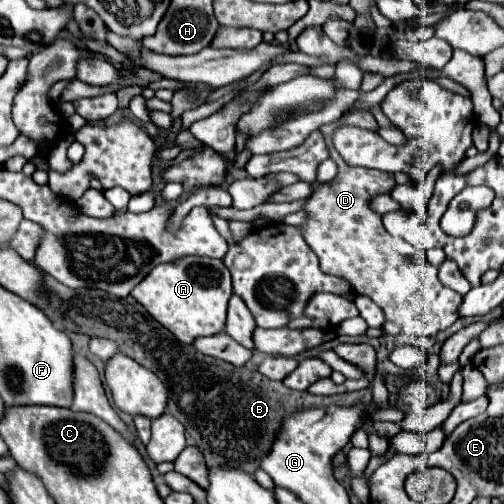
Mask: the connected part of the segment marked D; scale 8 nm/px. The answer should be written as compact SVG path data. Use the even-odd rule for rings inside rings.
M354 110L350 114L344 114L340 120L332 122L332 124L320 126L320 132L324 134L328 150L330 150L330 158L338 166L338 174L332 182L320 184L314 190L312 200L306 202L304 212L310 218L306 218L300 224L304 240L314 250L314 254L320 258L320 266L326 274L344 278L358 294L364 294L370 300L374 300L382 308L386 320L398 322L402 326L404 334L434 336L440 330L446 330L448 326L452 326L456 322L456 318L458 318L456 310L462 302L462 296L458 292L440 284L438 268L428 262L427 250L416 248L416 242L420 240L420 236L424 232L416 230L416 215L427 213L428 201L442 170L440 166L435 166L428 173L426 180L419 186L416 185L416 210L405 212L400 207L400 210L396 212L380 216L378 212L374 212L370 208L370 198L374 198L376 194L390 194L396 186L394 176L388 172L382 172L382 170L370 170L370 168L346 164L332 144L332 132L340 124L352 124L352 126L360 126L360 128L366 128L372 132L378 130L374 116L364 110ZM388 232L391 236L396 236L398 254L390 248ZM404 257L412 261L413 258L417 260L414 260L414 264L410 264L410 260L406 260ZM418 257L422 257L422 260L418 260Z

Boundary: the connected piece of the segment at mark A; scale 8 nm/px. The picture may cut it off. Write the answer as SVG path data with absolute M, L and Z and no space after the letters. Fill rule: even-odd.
M182 256L168 264L158 264L134 290L132 296L180 342L192 344L198 336L212 336L224 330L226 308L232 296L230 272L222 260Z

